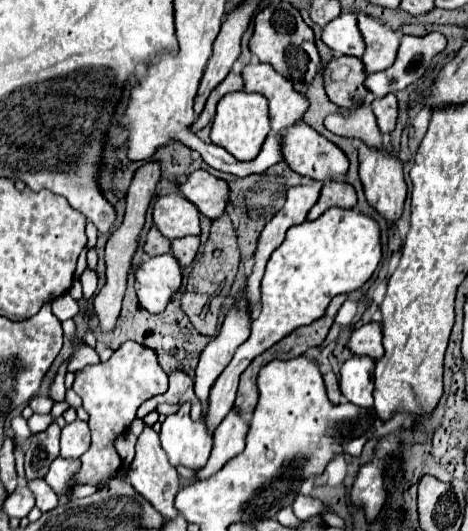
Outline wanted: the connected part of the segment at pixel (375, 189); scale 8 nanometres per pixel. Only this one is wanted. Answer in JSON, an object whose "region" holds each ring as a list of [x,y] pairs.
{"region":[[[359,145],[359,177],[363,183],[363,191],[367,203],[385,217],[385,221],[395,223],[403,213],[403,203],[407,195],[407,185],[403,179],[403,161],[395,159],[387,149],[385,151],[369,151],[367,147]]]}

